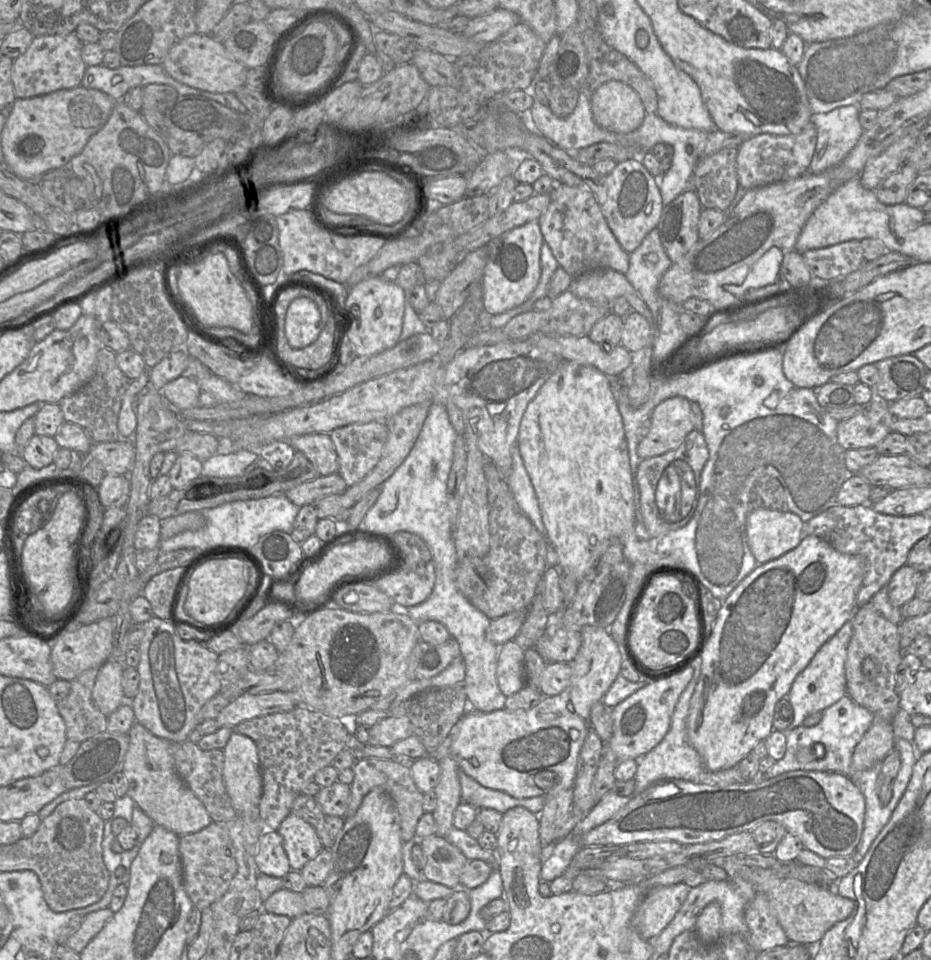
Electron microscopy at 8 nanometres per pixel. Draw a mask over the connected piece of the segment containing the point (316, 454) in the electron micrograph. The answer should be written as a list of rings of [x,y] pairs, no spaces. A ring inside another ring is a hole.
[[[311,433],[292,438],[290,444],[303,453],[320,476],[338,473],[338,456],[328,433]]]

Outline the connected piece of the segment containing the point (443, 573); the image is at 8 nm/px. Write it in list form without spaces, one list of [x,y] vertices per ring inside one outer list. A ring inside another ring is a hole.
[[[432,404],[424,421],[418,438],[409,455],[380,487],[380,494],[365,515],[360,527],[361,531],[385,539],[399,531],[407,531],[422,538],[429,547],[435,566],[435,583],[430,596],[422,603],[412,607],[396,607],[391,611],[404,613],[416,623],[437,621],[443,624],[451,637],[455,638],[460,648],[460,654],[465,663],[465,678],[463,681],[469,708],[480,712],[492,712],[505,708],[506,696],[501,692],[496,680],[496,667],[501,645],[495,645],[486,638],[486,629],[490,620],[483,612],[473,606],[458,590],[455,583],[455,568],[457,563],[456,548],[452,537],[450,510],[447,502],[447,481],[453,462],[454,443],[457,433],[453,428],[443,404]]]

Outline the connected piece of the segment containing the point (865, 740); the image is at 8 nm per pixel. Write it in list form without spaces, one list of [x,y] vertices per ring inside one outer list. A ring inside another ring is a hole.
[[[871,601],[859,607],[853,618],[853,634],[847,648],[845,662],[846,692],[857,704],[869,710],[873,721],[869,729],[856,745],[852,754],[852,769],[864,771],[875,764],[881,764],[884,757],[895,749],[896,738],[893,732],[893,719],[899,708],[900,695],[896,690],[896,674],[904,651],[900,646],[898,625],[888,621],[873,605]]]

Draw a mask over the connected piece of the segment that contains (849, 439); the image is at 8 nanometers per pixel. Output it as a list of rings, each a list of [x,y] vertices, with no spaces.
[[[874,395],[872,400],[867,405],[863,406],[864,409],[861,413],[838,423],[838,441],[845,450],[875,447],[892,432],[892,424],[896,417],[889,411],[888,402]]]

